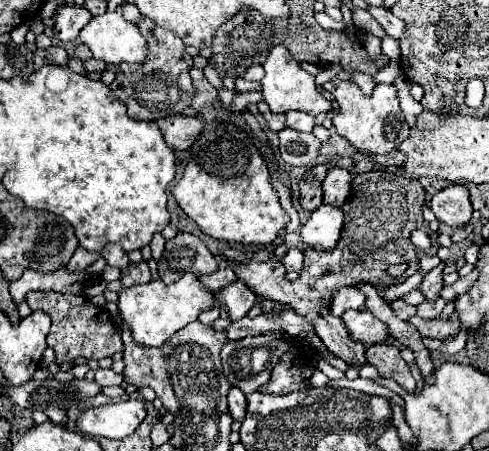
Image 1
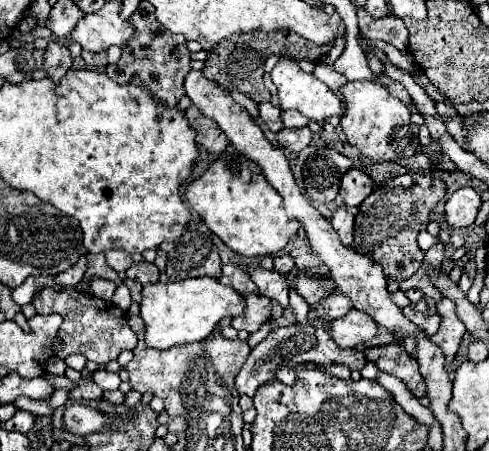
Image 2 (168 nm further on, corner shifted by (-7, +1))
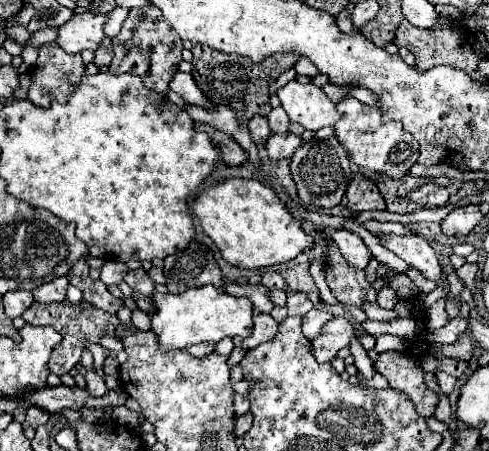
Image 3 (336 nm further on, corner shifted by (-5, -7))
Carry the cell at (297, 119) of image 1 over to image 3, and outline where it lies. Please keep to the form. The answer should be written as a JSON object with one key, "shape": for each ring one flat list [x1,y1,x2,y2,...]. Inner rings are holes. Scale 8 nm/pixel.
{"shape":[[273,108,271,114,267,116,267,122,269,122,269,128,273,134,287,132,287,128,289,128,289,118,287,118,283,108]]}

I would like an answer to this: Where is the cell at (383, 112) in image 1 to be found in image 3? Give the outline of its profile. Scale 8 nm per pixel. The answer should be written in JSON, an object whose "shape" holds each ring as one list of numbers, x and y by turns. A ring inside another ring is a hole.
{"shape":[[345,96,337,104,337,110,343,114,343,118,335,124,335,134,357,166,387,174,389,178,401,178,417,162,419,144,409,132,403,130,401,122,383,122,381,112,375,106,367,106,353,96]]}

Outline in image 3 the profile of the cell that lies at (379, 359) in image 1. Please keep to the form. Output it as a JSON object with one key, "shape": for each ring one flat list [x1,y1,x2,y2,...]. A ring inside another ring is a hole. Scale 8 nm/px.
{"shape":[[383,352,375,362,375,370,379,370,389,380,391,388,405,392,413,400,419,416,429,418,435,414,439,394,427,388,423,376,425,372,417,360,401,352]]}

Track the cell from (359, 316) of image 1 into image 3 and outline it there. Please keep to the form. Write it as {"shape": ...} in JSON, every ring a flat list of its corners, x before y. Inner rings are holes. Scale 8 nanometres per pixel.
{"shape":[[347,318,329,320,329,324,325,324,321,336,311,340,315,358,319,362,333,360,341,348,349,346,349,340,351,340,353,334,355,334,355,328]]}

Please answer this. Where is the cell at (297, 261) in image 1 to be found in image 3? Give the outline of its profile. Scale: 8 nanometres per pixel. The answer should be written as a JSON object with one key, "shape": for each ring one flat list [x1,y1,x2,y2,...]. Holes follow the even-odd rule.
{"shape":[[267,270,267,272,263,272,261,284,267,286,267,288,271,288,271,290,275,290,275,288,287,288,285,278,283,278,279,272,275,272,275,270]]}

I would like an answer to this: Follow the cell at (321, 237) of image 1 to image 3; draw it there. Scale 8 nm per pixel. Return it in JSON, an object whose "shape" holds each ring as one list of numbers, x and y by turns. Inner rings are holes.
{"shape":[[325,228,323,230,335,244,337,248,341,250,341,254,345,256,345,260,353,266,353,268,365,268,371,260,371,252,367,250,367,246,363,244,363,240,349,232,349,230,343,230,343,228]]}

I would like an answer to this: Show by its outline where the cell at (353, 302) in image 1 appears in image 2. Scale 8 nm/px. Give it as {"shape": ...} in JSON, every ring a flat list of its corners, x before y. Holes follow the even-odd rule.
{"shape":[[333,292,331,296,327,296,319,304,319,308,309,312,309,322,313,326,321,328,323,320,337,320,337,318,341,318,351,308,353,308,353,304,351,304,351,300,347,300,347,296,343,296,341,292]]}

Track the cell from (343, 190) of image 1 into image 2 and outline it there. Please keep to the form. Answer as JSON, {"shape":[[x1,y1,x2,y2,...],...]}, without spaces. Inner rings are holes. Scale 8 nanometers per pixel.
{"shape":[[351,168,345,172,341,180,339,198,345,202,345,206,353,208,353,206,359,206,373,192,373,188,375,188,373,180,365,172]]}

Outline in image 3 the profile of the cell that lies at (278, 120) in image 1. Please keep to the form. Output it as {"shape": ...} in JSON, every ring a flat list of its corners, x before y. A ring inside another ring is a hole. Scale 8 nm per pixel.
{"shape":[[253,116,253,120,249,120,249,132,251,132,251,140,261,146,267,142,267,138,271,136,271,130,267,126,267,120,261,116]]}

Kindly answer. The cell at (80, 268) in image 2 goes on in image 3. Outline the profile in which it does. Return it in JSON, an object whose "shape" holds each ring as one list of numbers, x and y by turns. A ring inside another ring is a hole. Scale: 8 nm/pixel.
{"shape":[[61,276,61,278,57,278,57,280,49,282,49,284,43,284,41,288,35,288,33,296,35,296,37,302,43,302,43,304,63,302,67,286,69,286,69,280,65,276]]}

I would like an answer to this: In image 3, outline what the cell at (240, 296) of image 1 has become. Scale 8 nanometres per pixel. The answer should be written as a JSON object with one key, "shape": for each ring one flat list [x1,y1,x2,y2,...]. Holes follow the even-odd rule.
{"shape":[[255,314,253,320,255,320,253,334,249,338,243,338,239,342,239,346,243,350,253,350,253,348,257,348,263,342,273,340,273,336,277,334,277,322,269,314]]}

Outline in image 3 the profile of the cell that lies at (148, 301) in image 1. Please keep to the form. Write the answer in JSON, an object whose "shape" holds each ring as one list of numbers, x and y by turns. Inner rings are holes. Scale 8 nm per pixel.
{"shape":[[201,286,187,290,183,294,153,294,155,312,151,314,153,332,159,336,159,346,163,350,187,348,191,344,211,342,217,344,221,338,229,336,251,336,253,328,253,304,247,298,237,298,227,292,219,292,213,286]]}

